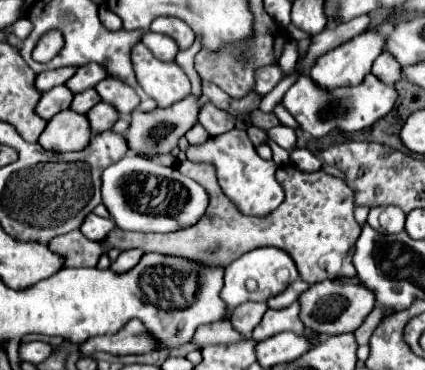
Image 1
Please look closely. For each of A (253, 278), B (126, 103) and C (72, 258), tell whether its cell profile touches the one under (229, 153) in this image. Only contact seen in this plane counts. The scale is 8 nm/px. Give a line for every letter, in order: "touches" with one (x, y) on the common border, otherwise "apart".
A: apart
B: apart
C: touches (254, 215)

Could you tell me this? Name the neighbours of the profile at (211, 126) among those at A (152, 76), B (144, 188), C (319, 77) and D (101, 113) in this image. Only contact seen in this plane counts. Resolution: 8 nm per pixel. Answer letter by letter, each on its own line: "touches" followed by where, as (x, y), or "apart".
A: apart
B: apart
C: apart
D: apart

